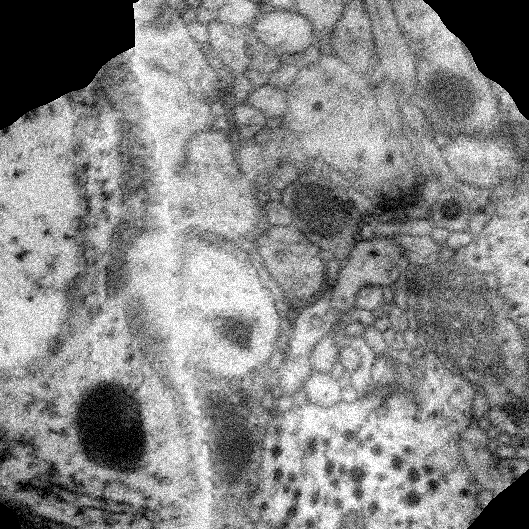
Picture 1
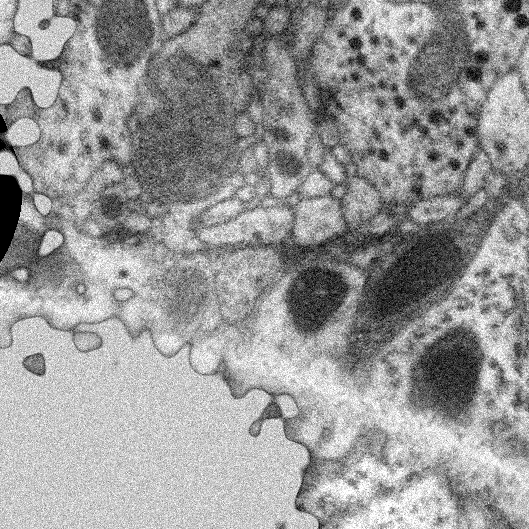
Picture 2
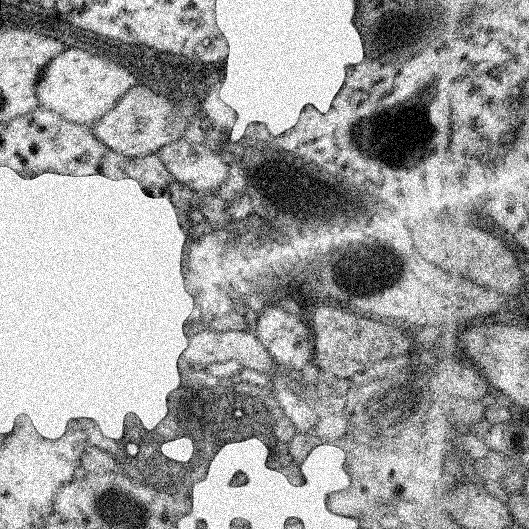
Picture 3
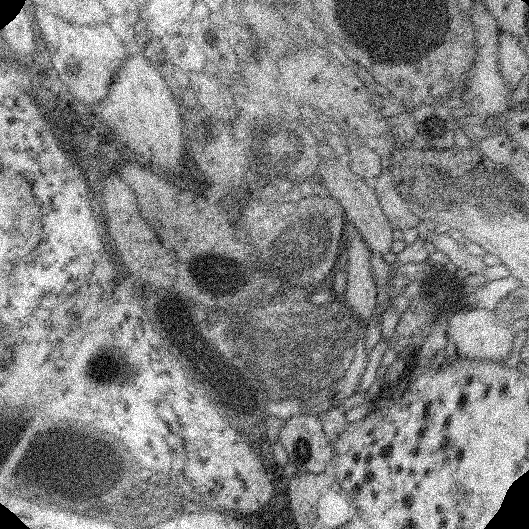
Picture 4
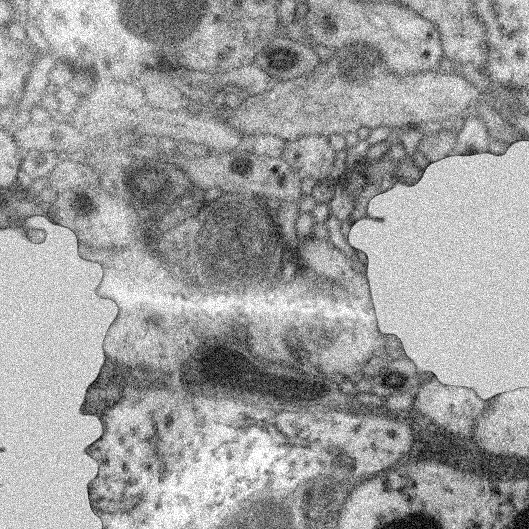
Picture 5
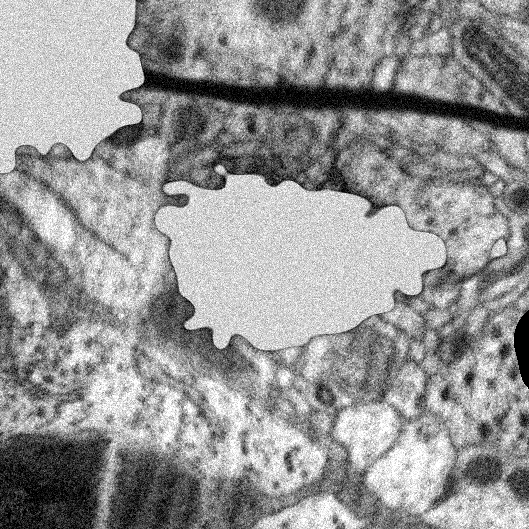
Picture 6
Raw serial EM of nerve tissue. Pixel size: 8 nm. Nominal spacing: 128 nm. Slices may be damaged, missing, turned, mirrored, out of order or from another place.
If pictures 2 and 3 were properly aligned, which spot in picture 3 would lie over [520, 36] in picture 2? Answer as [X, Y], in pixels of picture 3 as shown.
[35, 115]

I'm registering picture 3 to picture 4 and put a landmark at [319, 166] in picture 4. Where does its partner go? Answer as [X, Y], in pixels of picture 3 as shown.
[360, 401]

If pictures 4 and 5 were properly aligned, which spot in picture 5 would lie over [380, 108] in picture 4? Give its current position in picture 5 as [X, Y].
[215, 87]

